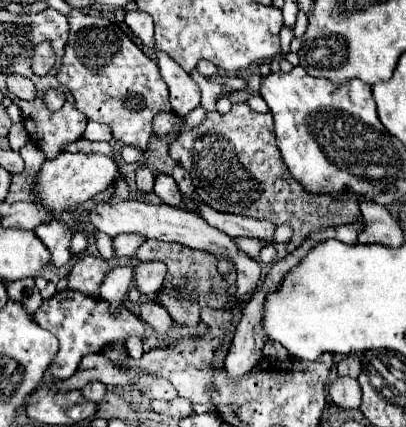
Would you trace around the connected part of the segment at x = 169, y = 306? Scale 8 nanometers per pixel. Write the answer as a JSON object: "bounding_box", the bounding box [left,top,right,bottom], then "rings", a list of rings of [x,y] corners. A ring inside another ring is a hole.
{"bounding_box":[136,239,230,325],"rings":[[[148,239],[136,251],[136,257],[140,261],[164,261],[166,263],[168,273],[166,273],[160,293],[156,295],[156,301],[170,313],[170,317],[174,321],[178,321],[182,325],[196,325],[200,321],[200,311],[204,307],[222,309],[224,303],[230,299],[228,285],[226,285],[224,277],[218,273],[216,257],[212,253],[188,249],[180,243]]]}

